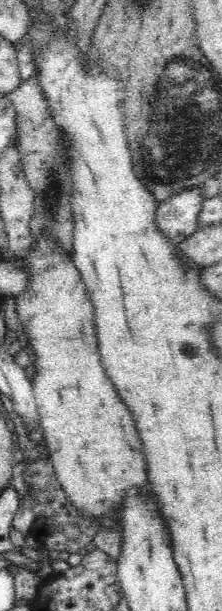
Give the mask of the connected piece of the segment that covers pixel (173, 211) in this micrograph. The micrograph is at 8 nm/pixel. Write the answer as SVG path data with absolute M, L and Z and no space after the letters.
M199 185L167 197L156 209L155 226L169 242L175 246L181 244L197 230L197 220L204 201Z

